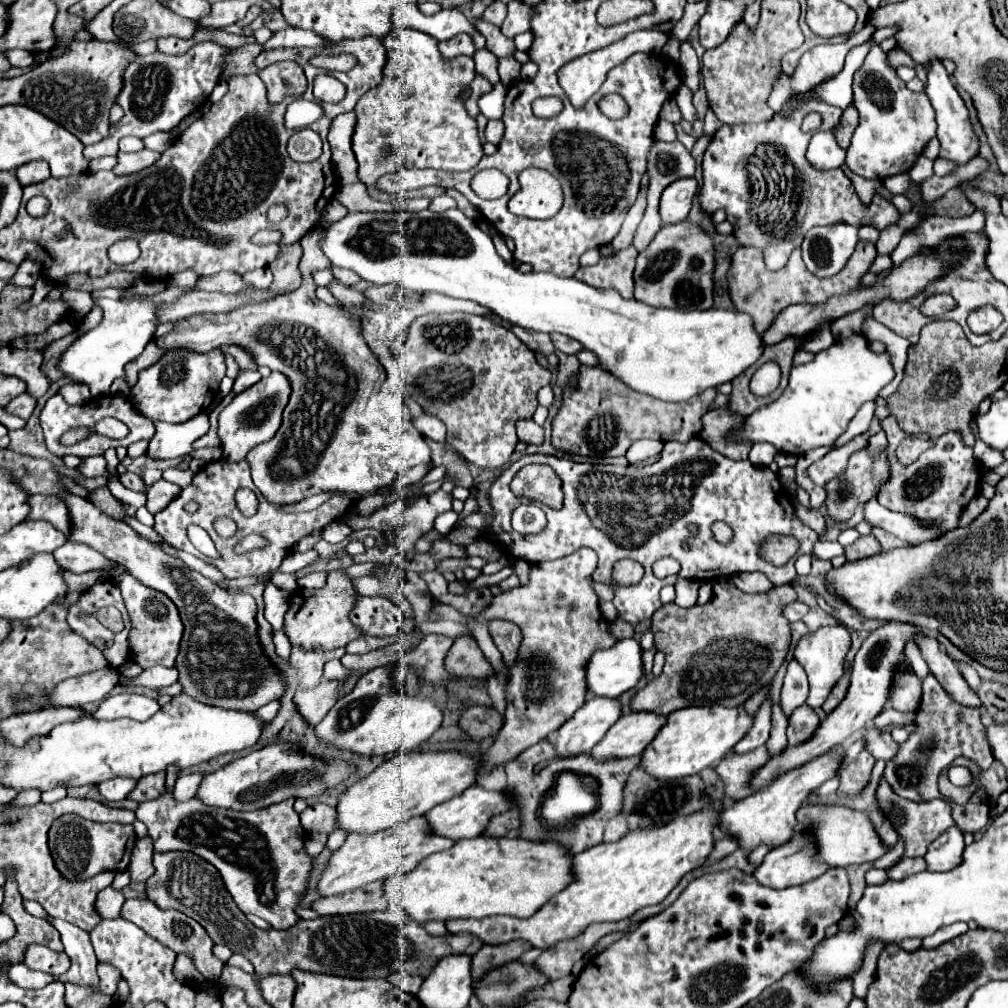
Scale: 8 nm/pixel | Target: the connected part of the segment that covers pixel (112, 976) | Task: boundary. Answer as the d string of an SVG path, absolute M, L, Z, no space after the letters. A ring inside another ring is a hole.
M100 963L100 965L97 965L97 974L100 975L100 989L102 989L102 993L112 997L116 993L116 985L120 981L120 971L111 965Z

